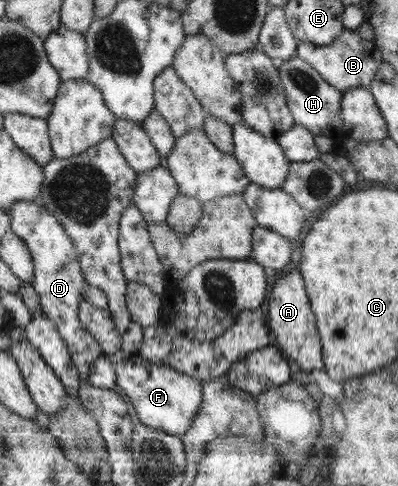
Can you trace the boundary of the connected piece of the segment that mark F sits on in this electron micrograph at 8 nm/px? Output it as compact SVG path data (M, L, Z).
M121 349L104 355L116 372L118 386L129 397L131 410L148 427L182 436L186 433L202 402L202 385L193 377L164 364L156 364L138 353L125 353Z

